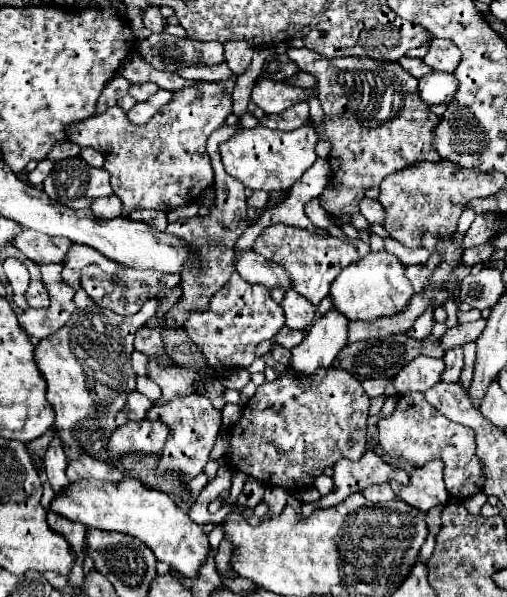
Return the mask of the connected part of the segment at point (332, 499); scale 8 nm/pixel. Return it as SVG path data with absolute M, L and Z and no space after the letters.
M367 448L359 460L343 458L333 464L333 490L315 504L303 504L303 516L309 516L313 508L337 506L351 492L361 492L371 484L383 484L391 480L397 480L405 486L409 482L409 474L403 468L385 462L371 448Z

